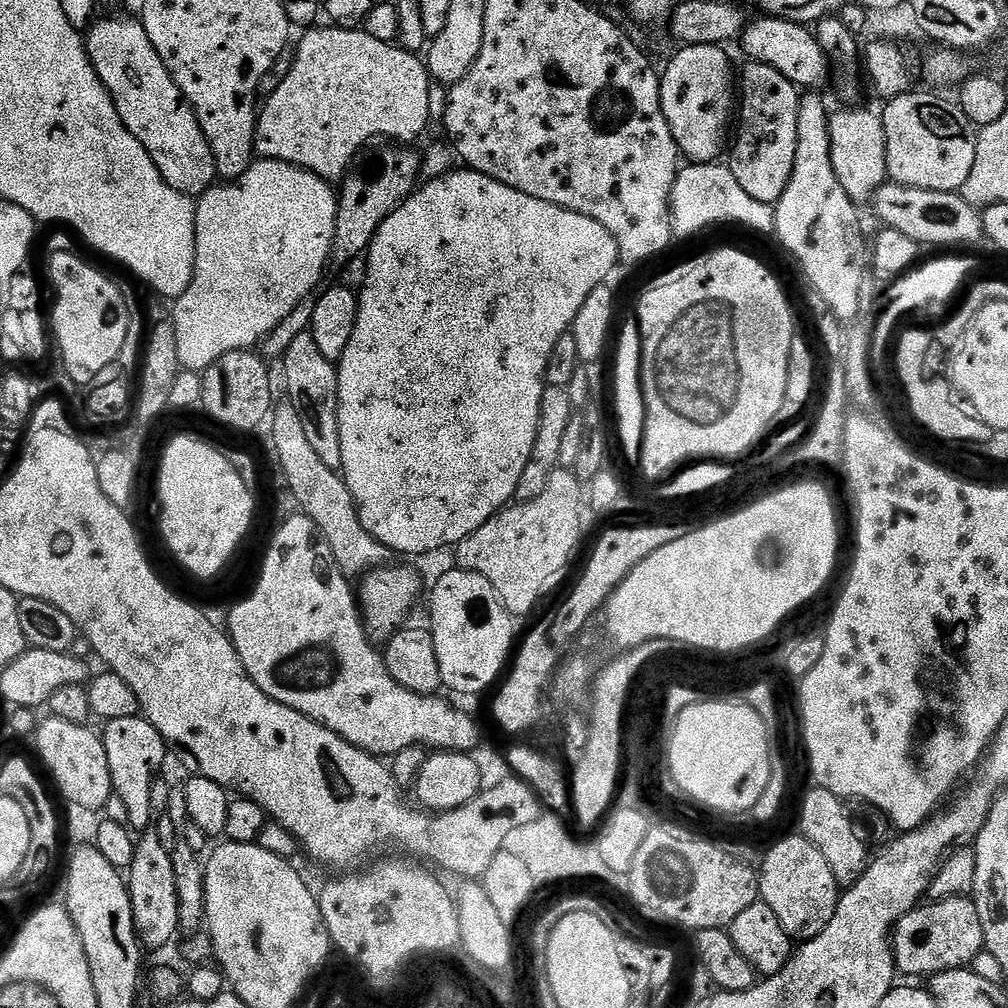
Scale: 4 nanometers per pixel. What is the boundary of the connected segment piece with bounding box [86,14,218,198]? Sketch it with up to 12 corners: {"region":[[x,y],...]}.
{"region":[[131,15],[97,19],[86,51],[164,181],[217,183],[196,112]]}

